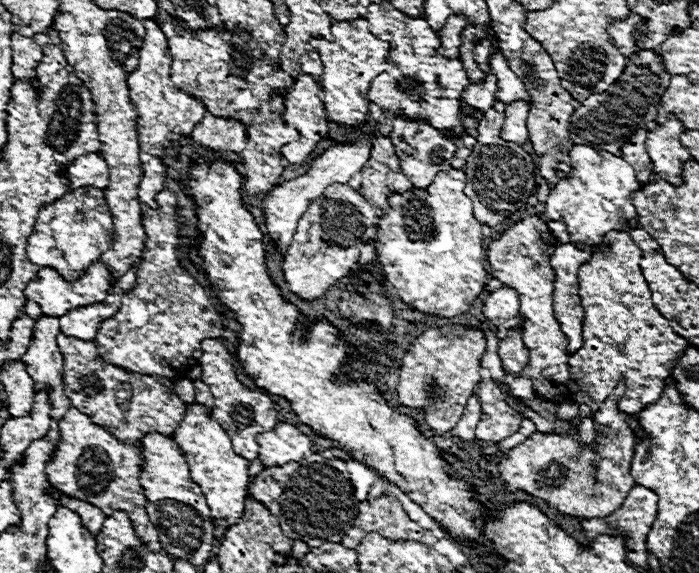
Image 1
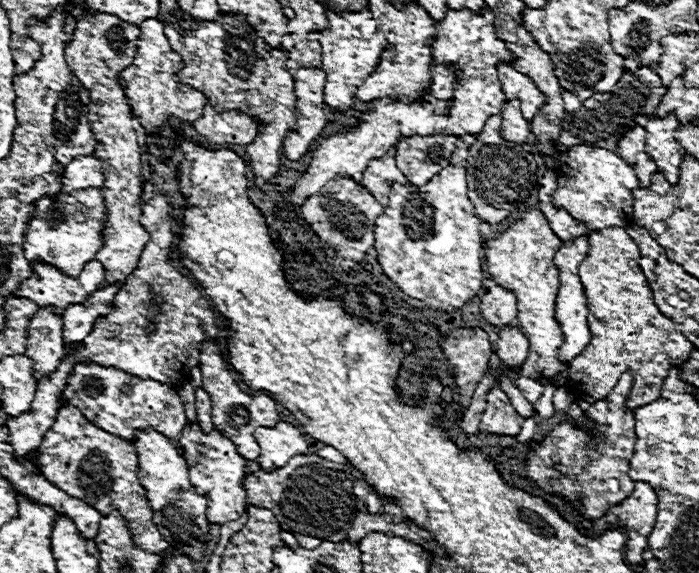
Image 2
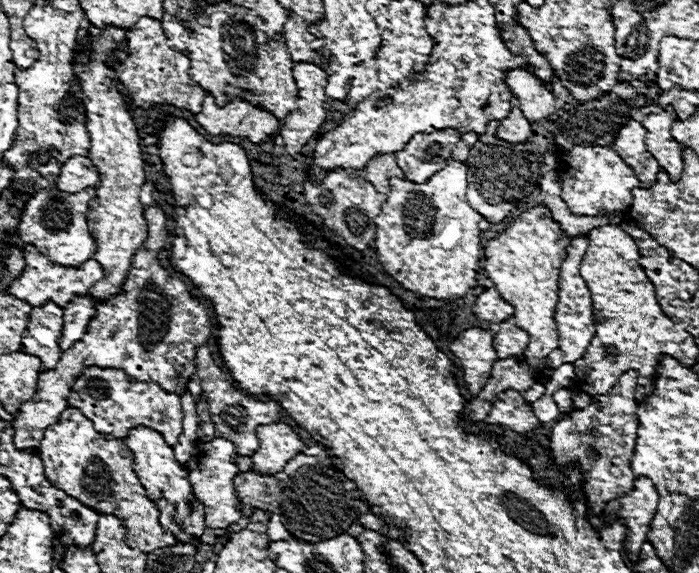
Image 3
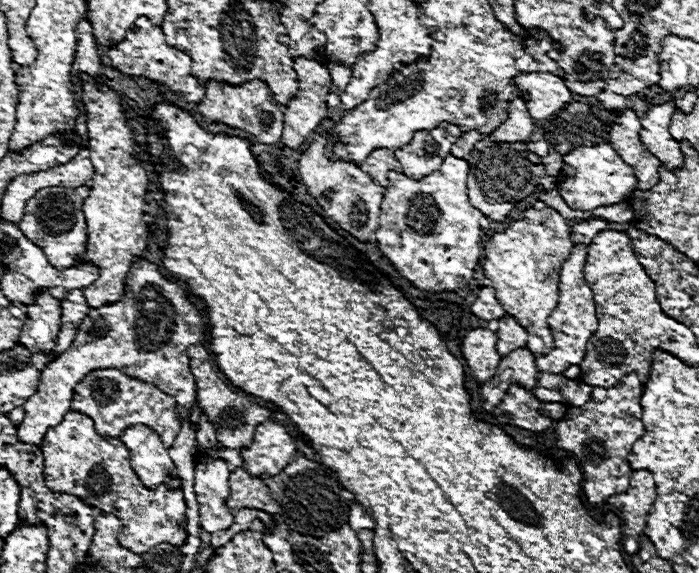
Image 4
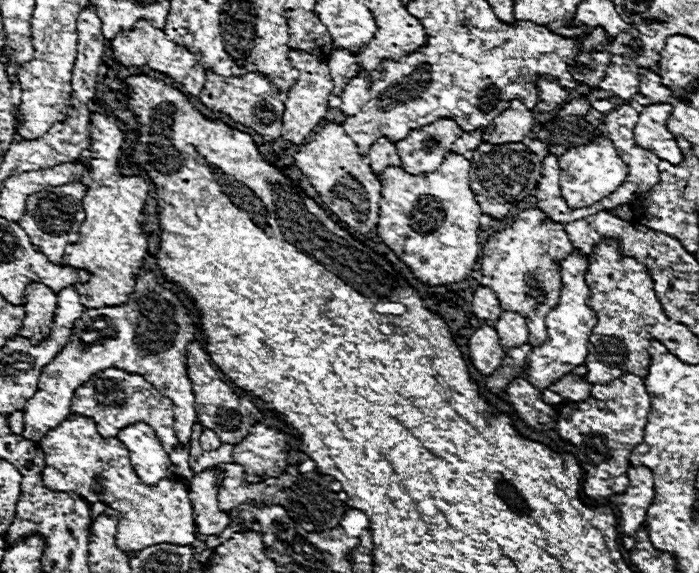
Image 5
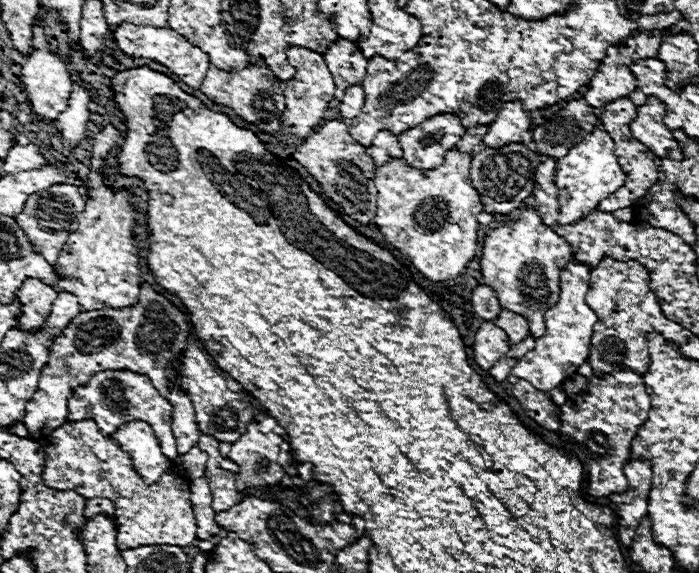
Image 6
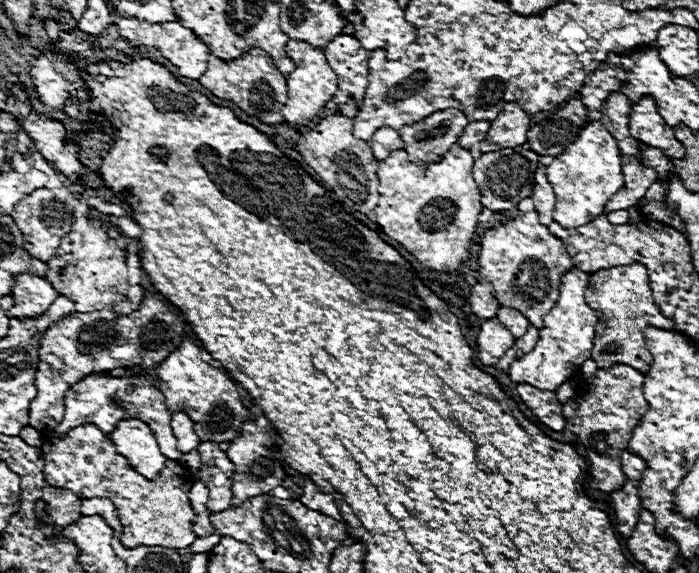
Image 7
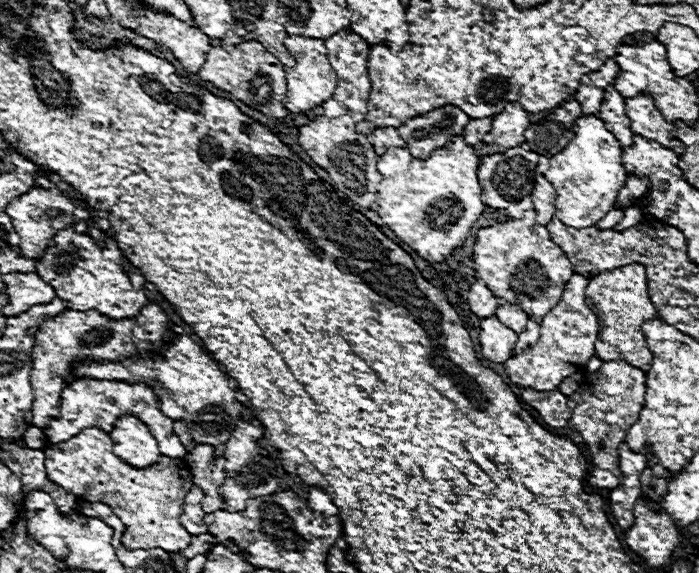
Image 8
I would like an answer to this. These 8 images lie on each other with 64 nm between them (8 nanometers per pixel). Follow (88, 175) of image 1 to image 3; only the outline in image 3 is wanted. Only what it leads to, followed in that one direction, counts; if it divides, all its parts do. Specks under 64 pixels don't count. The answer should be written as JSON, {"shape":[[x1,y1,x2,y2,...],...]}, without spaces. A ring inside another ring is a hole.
{"shape":[[72,156,60,166,56,186,64,192,78,192,82,188,96,186,96,180,98,174,92,160,88,156]]}

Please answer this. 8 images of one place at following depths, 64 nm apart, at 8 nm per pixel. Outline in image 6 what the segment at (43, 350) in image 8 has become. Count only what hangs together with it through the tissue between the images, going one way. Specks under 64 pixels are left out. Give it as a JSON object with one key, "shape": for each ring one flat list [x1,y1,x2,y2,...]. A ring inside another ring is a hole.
{"shape":[[142,284,138,304,128,310,104,308,78,314,72,322,68,322,60,336,52,340,48,348,48,362,40,370,38,390,32,402,28,402,28,414,24,416,28,432,34,438,44,438,62,426,68,414,68,394,78,384,88,382,92,374,104,370,130,370,148,376,160,394,164,394,174,404,172,432,178,444,178,454,186,454,192,446,198,444,200,432,196,430,190,398,178,386,172,388,166,378,166,366,184,352,190,334,192,324,188,322,188,316,150,284]]}

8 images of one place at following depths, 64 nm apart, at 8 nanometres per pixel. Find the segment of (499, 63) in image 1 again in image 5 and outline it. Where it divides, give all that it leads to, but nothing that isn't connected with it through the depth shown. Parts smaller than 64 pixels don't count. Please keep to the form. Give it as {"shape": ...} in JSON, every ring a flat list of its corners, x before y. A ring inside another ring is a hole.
{"shape":[[540,78,538,90,540,90,540,104,534,108,538,112,550,112,568,100,568,92,560,90,560,84,552,78]]}

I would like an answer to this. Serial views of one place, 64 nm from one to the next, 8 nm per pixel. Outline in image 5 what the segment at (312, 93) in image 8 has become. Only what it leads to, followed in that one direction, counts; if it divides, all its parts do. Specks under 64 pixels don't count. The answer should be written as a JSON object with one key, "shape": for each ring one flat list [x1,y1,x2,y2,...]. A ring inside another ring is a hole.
{"shape":[[290,50,288,60,298,70,298,78,296,78,292,90,288,90,286,98,284,98,286,110,282,116,282,138,290,140,294,144,302,144,312,134,312,130,324,120,324,116,328,112,328,96,332,94,334,82,332,82,326,62,322,62,318,56,312,56,302,50]]}

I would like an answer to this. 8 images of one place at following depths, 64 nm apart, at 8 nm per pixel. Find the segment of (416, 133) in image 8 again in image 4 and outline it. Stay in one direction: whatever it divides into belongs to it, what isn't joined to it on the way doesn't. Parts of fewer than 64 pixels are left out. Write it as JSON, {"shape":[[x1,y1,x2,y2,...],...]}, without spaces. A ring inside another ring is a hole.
{"shape":[[442,122,434,130,418,130,406,146,396,150,396,158,400,160,404,174,410,178,420,178,442,166,452,144,460,136,460,128,450,122]]}

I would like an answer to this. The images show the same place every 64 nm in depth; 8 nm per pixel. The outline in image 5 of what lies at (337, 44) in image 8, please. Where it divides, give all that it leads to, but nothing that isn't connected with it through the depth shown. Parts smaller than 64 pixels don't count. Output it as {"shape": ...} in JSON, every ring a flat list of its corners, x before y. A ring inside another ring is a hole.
{"shape":[[332,50,332,54,328,54,326,58,330,74,334,78,334,94,340,96,344,86,348,86,348,82,362,70,356,54,352,54,350,50]]}

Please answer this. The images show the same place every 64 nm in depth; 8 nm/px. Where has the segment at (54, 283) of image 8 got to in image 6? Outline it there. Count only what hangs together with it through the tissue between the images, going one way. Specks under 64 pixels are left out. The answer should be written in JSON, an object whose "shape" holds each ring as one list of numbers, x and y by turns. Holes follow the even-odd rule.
{"shape":[[106,126,102,132,94,136,94,148,92,148,92,164,90,164,90,196,86,198,86,208,78,218,78,230,72,232,58,256,58,260,52,264,54,272,60,276,56,282,58,292,70,292,78,298,80,308,86,310,100,310,100,308,126,308,134,306,140,296,140,276,138,276,138,248,134,246,132,226,134,226,134,206,128,200,126,192,114,194,102,178,102,162,108,156,108,152,118,146,120,132,114,126]]}

